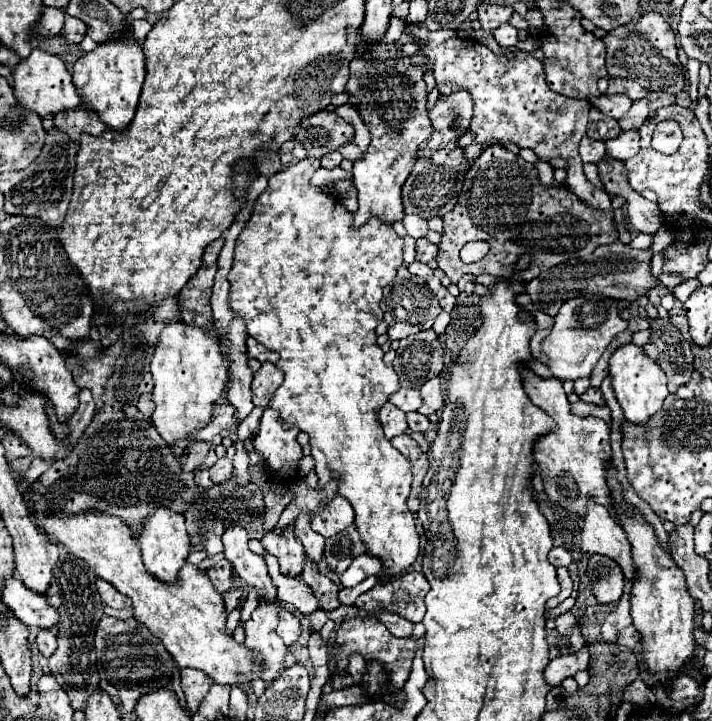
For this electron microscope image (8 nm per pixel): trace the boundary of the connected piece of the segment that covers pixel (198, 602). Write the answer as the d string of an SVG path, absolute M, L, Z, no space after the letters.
M87 511L81 515L49 515L33 519L35 525L45 529L45 533L61 543L71 555L87 561L97 577L115 585L123 595L133 599L135 619L141 621L173 655L179 667L195 667L205 671L215 683L239 685L249 697L253 697L251 681L259 677L259 667L251 661L251 653L245 645L235 643L231 635L225 633L225 605L223 595L219 595L209 581L209 577L195 565L185 563L181 573L177 573L177 583L161 583L157 577L149 575L137 539L133 537L129 525L115 515L105 515L103 511Z

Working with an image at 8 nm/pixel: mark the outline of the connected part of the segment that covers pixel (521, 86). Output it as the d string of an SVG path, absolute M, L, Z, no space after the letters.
M407 25L405 33L419 41L421 51L433 63L433 75L441 93L451 93L457 87L471 91L475 109L469 129L477 133L475 143L509 141L517 147L533 149L543 161L563 159L567 163L565 171L569 189L597 209L611 207L611 197L585 179L579 157L579 141L585 135L587 113L591 105L587 101L571 99L551 91L545 81L545 69L541 61L523 51L515 51L513 59L507 59L505 55L495 57L493 51L479 41L461 39L451 29L427 31L423 25Z

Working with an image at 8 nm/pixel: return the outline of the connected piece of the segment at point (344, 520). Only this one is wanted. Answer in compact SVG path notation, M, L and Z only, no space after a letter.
M337 495L329 505L325 505L325 509L311 517L311 527L327 539L349 527L353 523L353 517L353 507L347 503L347 499Z

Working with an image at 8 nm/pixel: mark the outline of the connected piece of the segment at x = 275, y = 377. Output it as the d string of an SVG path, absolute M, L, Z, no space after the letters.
M263 363L253 377L253 403L267 407L273 391L281 385L283 371L273 363Z

